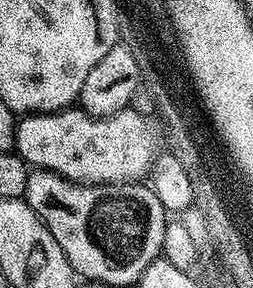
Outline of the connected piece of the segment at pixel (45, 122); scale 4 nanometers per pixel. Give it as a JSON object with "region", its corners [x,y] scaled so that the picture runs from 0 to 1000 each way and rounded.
{"region":[[[312,375],[213,396],[119,396],[63,431],[63,517],[115,580],[206,590],[285,632],[458,639],[565,622],[589,601],[609,517],[569,455],[577,417],[522,378],[427,410],[364,410]]]}

